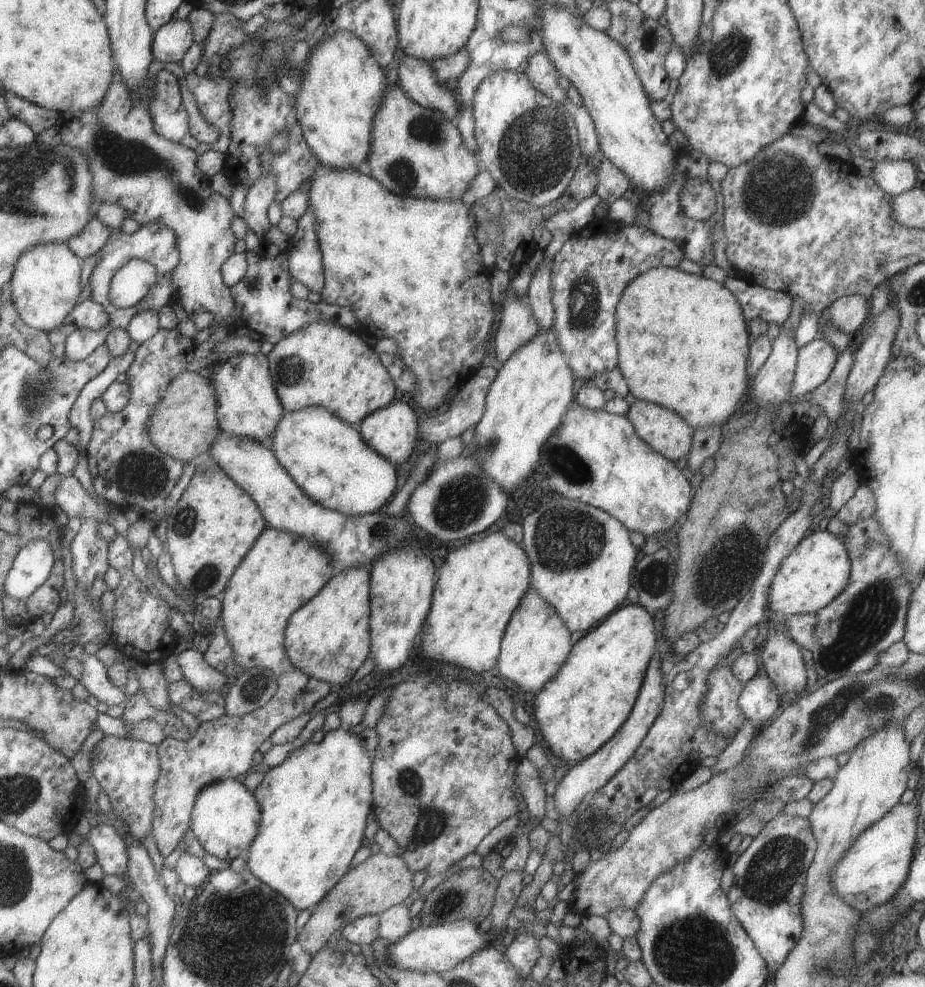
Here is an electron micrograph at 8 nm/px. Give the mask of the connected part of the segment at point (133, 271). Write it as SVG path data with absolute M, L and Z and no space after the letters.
M129 261L114 274L108 302L116 308L129 309L141 302L156 281L156 269L144 261Z

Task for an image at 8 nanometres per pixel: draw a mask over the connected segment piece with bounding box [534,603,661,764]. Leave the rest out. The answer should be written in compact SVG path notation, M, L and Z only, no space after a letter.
M639 603L626 604L612 612L572 646L558 674L554 674L554 678L548 680L544 688L537 693L534 698L534 718L546 744L555 756L564 761L581 763L613 738L630 717L644 684L648 664L661 648L657 645L658 626L654 619L655 616Z

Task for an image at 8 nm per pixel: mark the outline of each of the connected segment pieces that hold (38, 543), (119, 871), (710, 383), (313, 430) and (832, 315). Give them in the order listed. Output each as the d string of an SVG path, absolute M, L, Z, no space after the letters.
M30 540L18 552L5 580L6 594L26 600L48 580L55 564L52 546L46 540Z
M100 824L92 827L86 835L86 840L96 852L96 860L105 875L124 876L126 883L130 883L128 876L128 847L125 837L108 825Z
M658 267L640 274L622 292L616 308L619 365L629 392L637 399L626 417L637 435L661 456L677 462L690 454L694 429L723 426L749 392L748 324L736 296L720 282L687 274L674 267Z
M308 406L298 412L285 412L274 430L270 448L298 487L313 502L322 504L325 508L344 515L361 516L383 511L394 498L398 484L395 466L362 439L357 427L334 416L324 406Z
M844 296L836 300L819 318L818 333L816 338L822 336L822 322L828 318L836 328L840 328L845 334L856 335L861 326L869 319L871 304L862 296Z

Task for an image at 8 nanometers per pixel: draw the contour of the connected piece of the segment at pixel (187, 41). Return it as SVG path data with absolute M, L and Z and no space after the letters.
M173 17L154 31L154 59L162 63L180 63L194 42L192 24L188 20Z

